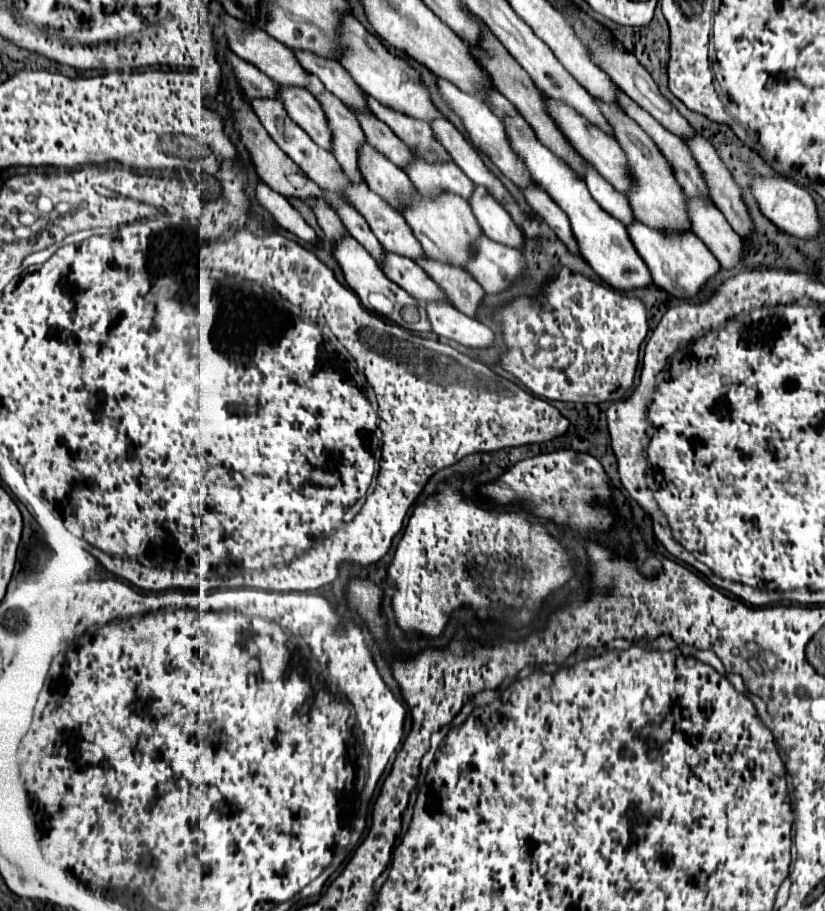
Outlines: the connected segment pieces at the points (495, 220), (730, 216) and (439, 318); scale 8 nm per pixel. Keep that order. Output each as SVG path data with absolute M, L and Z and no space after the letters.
M475 185L471 197L469 197L469 205L473 209L473 215L479 223L479 227L483 229L483 233L493 239L499 241L507 247L521 247L523 243L523 235L517 229L517 225L513 223L511 215L505 211L505 207L483 187L483 185Z
M693 135L683 141L689 147L693 159L697 159L699 171L709 187L709 197L713 199L715 207L725 215L729 225L741 237L749 237L753 225L751 225L747 207L741 201L741 193L739 193L737 183L733 181L731 173L727 171L727 167L723 165L719 155L715 153L713 145L701 135Z
M427 301L419 303L427 311L427 319L433 327L433 333L447 337L451 341L463 343L467 347L487 347L493 343L493 331L481 321L463 315L449 303Z

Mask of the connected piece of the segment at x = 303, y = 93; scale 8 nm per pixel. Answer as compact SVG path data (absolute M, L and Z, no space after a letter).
M279 87L279 101L283 103L291 121L295 121L303 131L323 149L331 149L331 135L327 129L327 119L315 101L315 97L303 87Z

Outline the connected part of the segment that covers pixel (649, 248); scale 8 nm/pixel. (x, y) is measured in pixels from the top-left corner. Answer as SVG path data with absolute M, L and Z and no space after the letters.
M633 219L625 227L633 247L651 271L653 283L679 299L689 299L695 295L699 287L719 271L719 261L711 255L701 239L691 235L691 231L659 231L641 223L639 219Z

